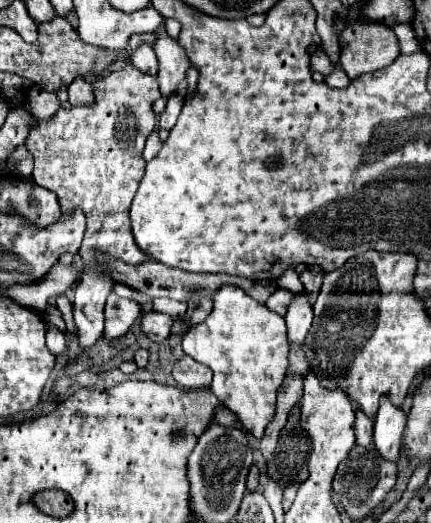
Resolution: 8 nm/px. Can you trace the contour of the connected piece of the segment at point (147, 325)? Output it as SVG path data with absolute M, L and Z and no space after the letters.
M150 312L142 316L142 330L146 330L146 336L156 344L162 344L168 340L170 328L172 328L172 320L166 314Z

